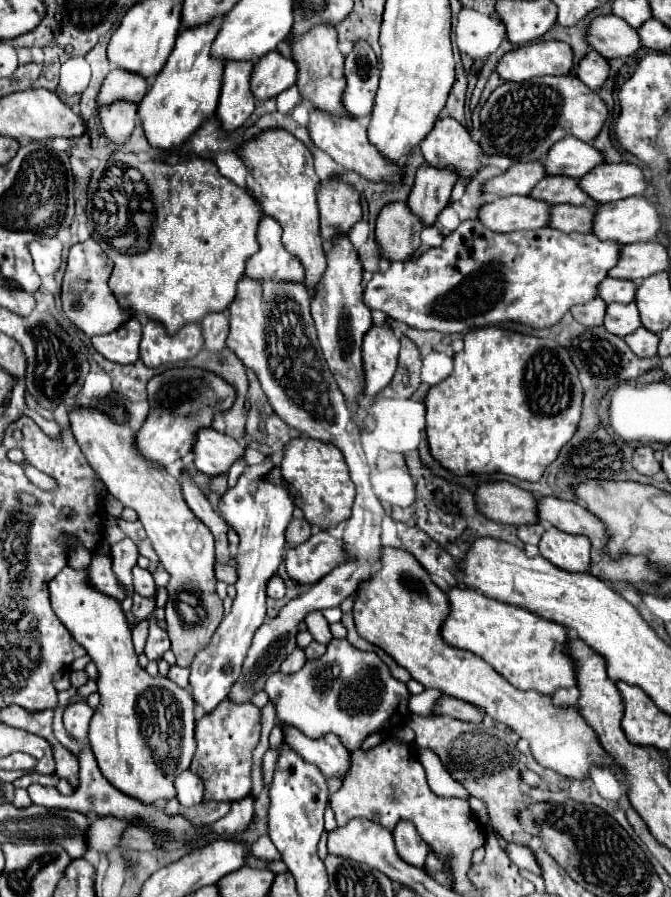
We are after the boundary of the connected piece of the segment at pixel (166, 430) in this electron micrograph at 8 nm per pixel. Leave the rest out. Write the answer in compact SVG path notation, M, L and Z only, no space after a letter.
M193 366L169 368L157 374L147 384L147 394L151 410L137 434L137 450L147 460L163 466L183 458L185 452L191 452L197 432L201 428L209 428L213 424L213 416L229 410L237 398L237 390L221 376Z

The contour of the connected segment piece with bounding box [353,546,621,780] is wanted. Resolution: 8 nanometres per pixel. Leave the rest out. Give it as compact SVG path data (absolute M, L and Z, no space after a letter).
M385 546L381 564L383 568L375 572L369 582L357 588L357 600L353 606L357 632L365 640L385 650L425 688L435 688L447 696L469 702L485 716L511 728L519 738L525 738L533 758L543 768L549 768L569 780L589 778L591 768L615 768L615 774L621 770L619 764L601 748L597 734L583 720L577 708L555 706L551 696L517 690L485 660L467 650L449 646L441 638L441 626L449 616L449 600L413 554Z

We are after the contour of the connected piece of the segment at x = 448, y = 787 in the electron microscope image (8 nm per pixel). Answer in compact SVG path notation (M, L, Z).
M411 744L413 754L417 756L417 760L423 764L425 772L427 772L427 782L429 788L437 794L437 796L445 796L445 798L469 798L469 792L451 778L451 774L447 774L447 770L443 770L443 764L439 762L439 756L435 756L433 750L421 750L417 746Z

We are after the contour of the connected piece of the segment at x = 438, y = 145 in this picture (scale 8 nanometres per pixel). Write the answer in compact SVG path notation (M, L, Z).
M439 118L419 148L427 164L435 168L453 168L465 178L475 176L483 166L481 146L475 144L465 126L453 118Z

